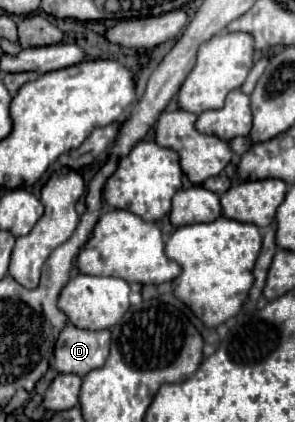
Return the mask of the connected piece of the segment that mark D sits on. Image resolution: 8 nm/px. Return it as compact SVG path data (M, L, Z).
M66 325L56 341L54 367L58 373L76 373L84 377L106 363L110 353L110 331L84 331Z

